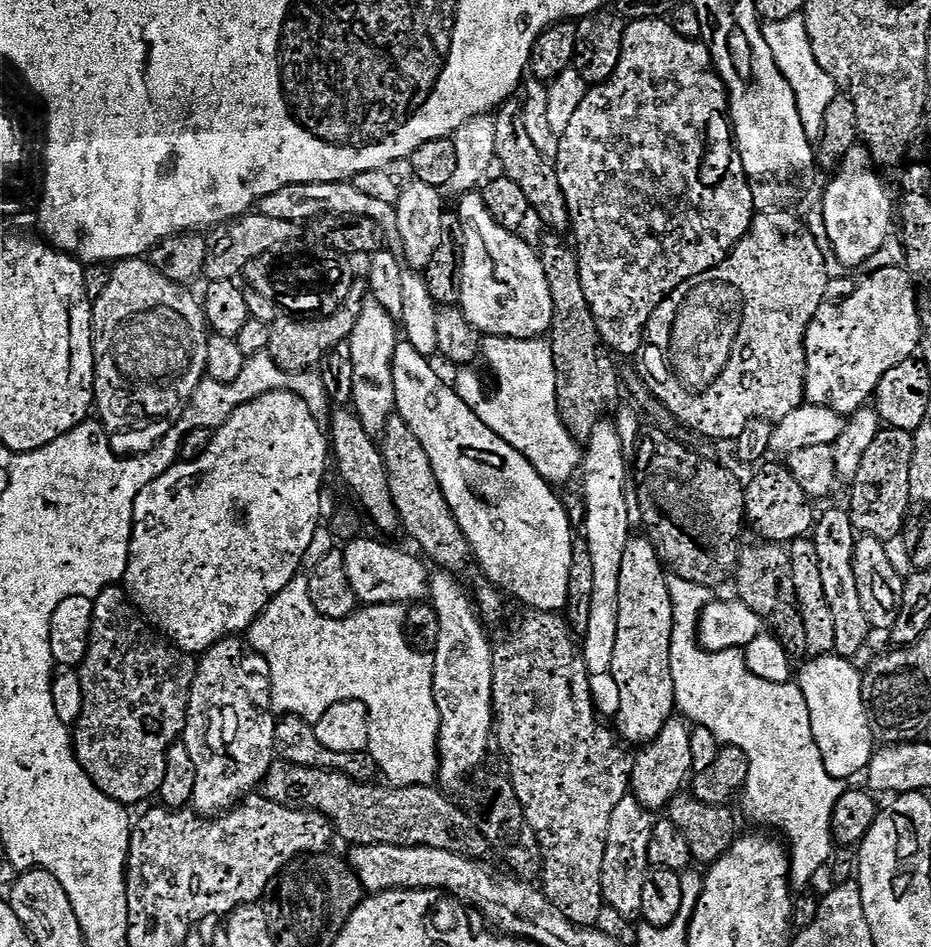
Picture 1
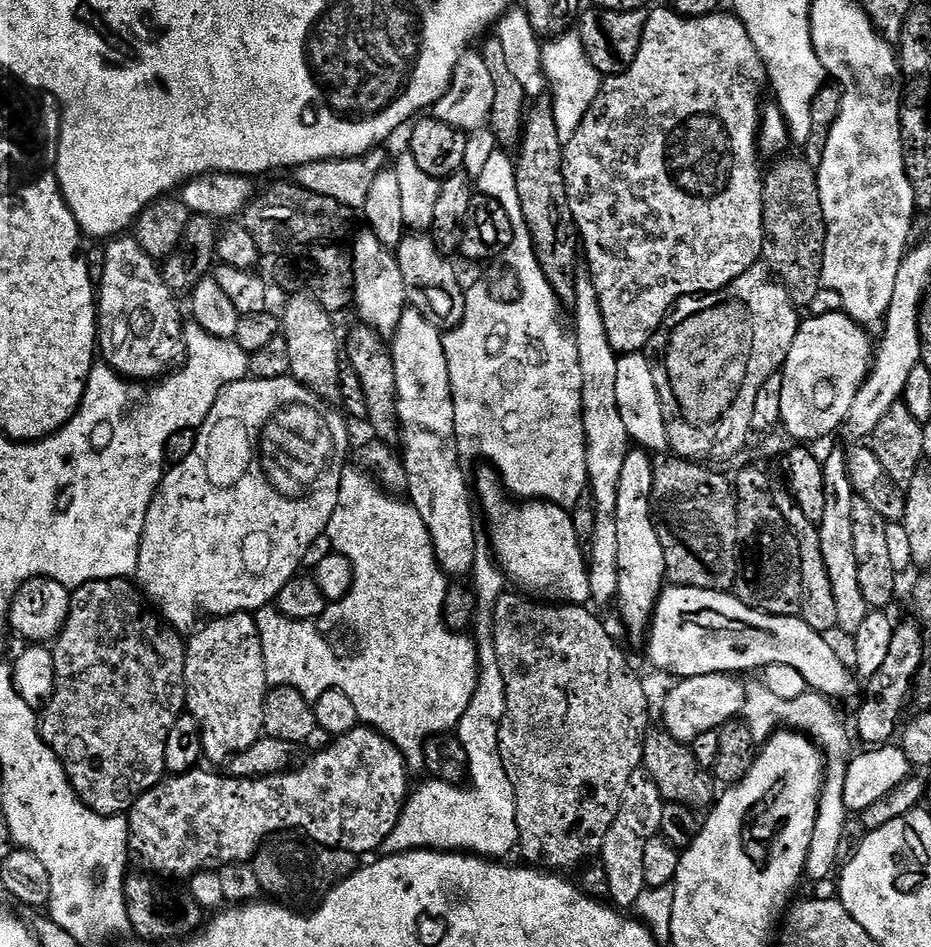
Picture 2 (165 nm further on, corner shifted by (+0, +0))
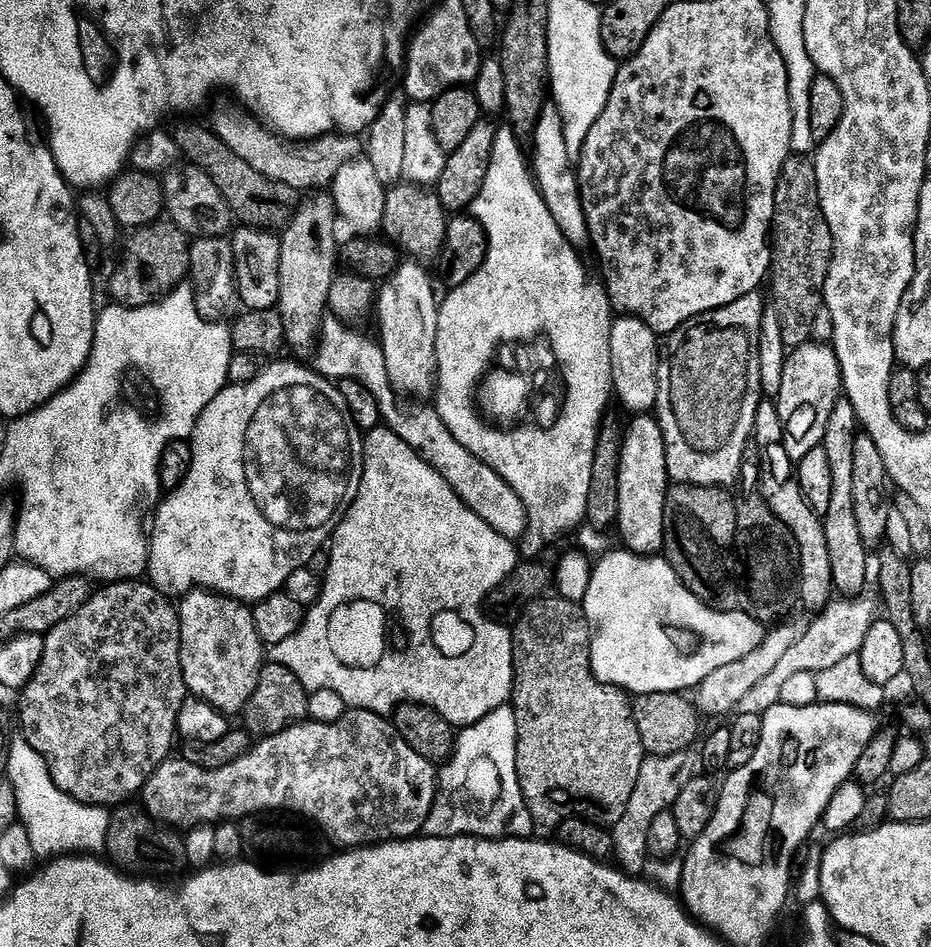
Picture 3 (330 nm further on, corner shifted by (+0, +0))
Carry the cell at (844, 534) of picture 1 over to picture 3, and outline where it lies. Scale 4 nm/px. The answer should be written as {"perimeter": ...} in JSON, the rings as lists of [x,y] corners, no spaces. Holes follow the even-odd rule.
{"perimeter":[[[841,398],[830,414],[822,447],[830,458],[830,474],[834,477],[834,495],[830,497],[830,510],[823,516],[826,530],[826,547],[830,550],[830,570],[833,589],[844,598],[860,598],[868,584],[868,556],[870,549],[858,534],[858,517],[854,515],[854,442],[858,435],[858,421],[854,406]]]}

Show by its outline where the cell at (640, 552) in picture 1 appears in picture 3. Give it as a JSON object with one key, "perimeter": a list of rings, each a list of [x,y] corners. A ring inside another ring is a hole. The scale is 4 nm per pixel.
{"perimeter":[[[640,414],[633,420],[636,421],[627,426],[622,436],[615,523],[627,551],[638,556],[656,556],[664,551],[664,507],[670,487],[670,465],[659,419],[652,414]]]}

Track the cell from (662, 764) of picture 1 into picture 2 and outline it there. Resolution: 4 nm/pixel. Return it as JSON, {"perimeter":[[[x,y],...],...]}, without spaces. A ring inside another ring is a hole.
{"perimeter":[[[727,672],[686,676],[675,681],[676,685],[664,700],[663,731],[669,732],[676,740],[691,745],[700,734],[717,731],[725,724],[737,719],[744,711],[746,684],[743,679]]]}

